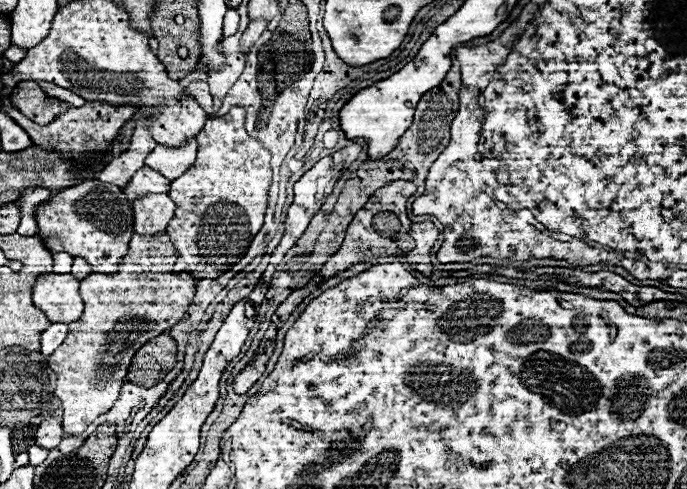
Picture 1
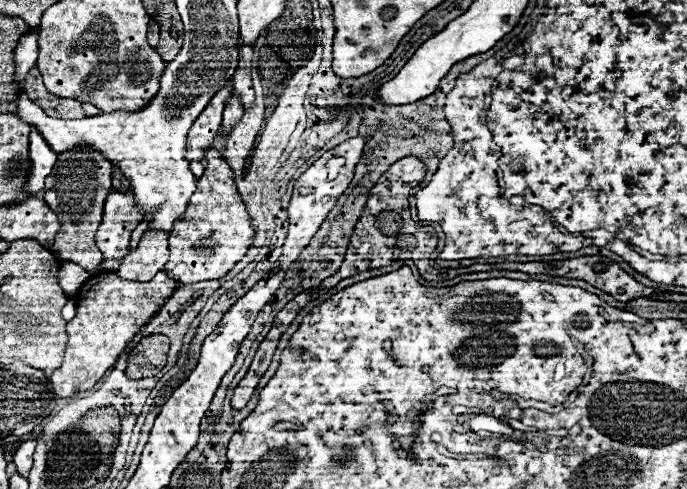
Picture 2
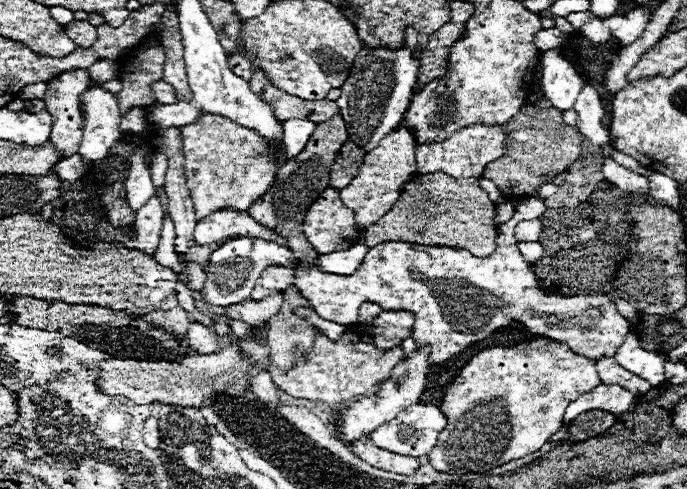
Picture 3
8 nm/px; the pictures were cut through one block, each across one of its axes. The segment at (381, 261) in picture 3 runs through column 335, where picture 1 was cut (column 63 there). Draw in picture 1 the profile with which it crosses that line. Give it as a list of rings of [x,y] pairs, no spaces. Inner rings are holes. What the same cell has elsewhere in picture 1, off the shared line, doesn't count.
[[[48,274],[34,286],[34,302],[52,322],[74,322],[84,304],[78,294],[78,280],[72,274]]]

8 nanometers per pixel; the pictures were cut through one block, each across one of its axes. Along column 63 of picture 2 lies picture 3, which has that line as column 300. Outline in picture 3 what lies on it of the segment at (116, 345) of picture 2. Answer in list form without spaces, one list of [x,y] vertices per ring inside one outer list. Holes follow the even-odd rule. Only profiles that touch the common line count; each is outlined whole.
[[[350,326],[338,342],[332,342],[324,336],[324,332],[316,338],[316,344],[308,356],[308,362],[298,362],[288,372],[272,370],[272,380],[276,388],[284,390],[286,394],[294,398],[308,398],[308,400],[320,400],[328,402],[330,406],[336,406],[344,400],[364,396],[374,384],[386,380],[392,372],[392,368],[400,362],[402,348],[390,350],[386,354],[378,352],[374,344],[366,344],[360,340],[358,326]]]

